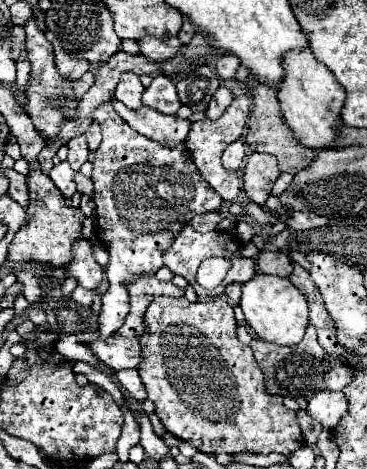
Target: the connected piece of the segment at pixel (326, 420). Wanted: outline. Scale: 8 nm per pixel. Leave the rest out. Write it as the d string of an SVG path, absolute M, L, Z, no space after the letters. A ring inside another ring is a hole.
M320 390L316 392L306 406L306 412L310 418L322 424L322 428L332 430L342 414L348 410L348 400L344 398L342 392L330 392L330 390Z

